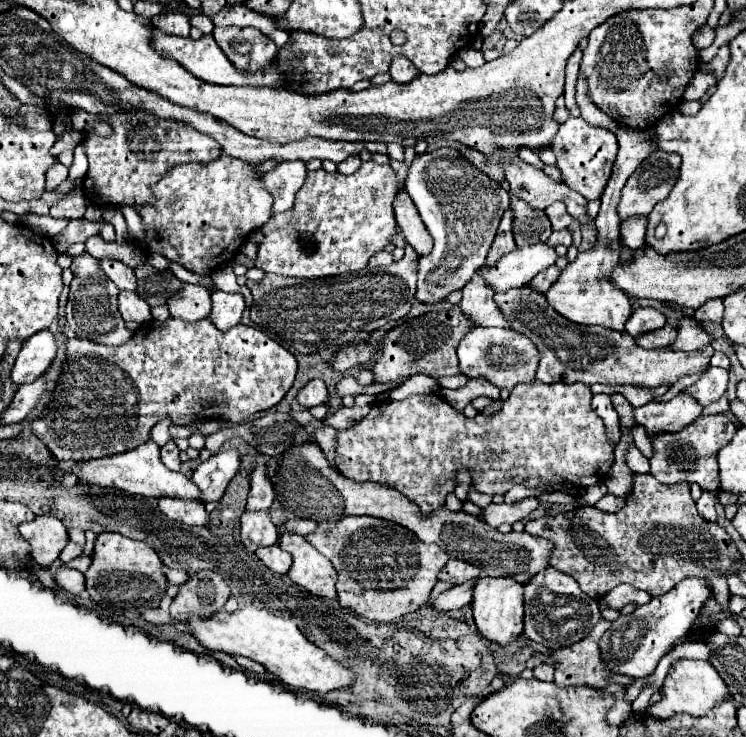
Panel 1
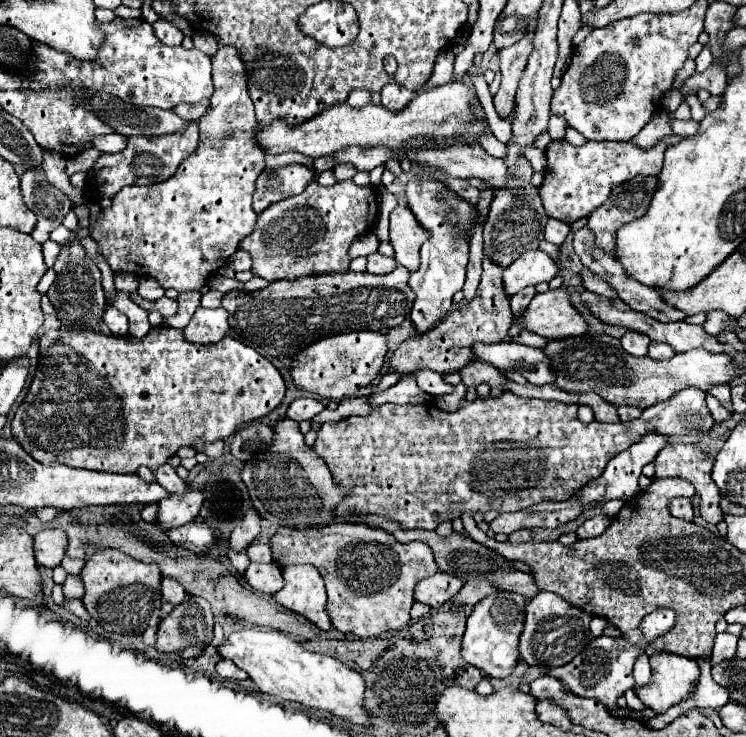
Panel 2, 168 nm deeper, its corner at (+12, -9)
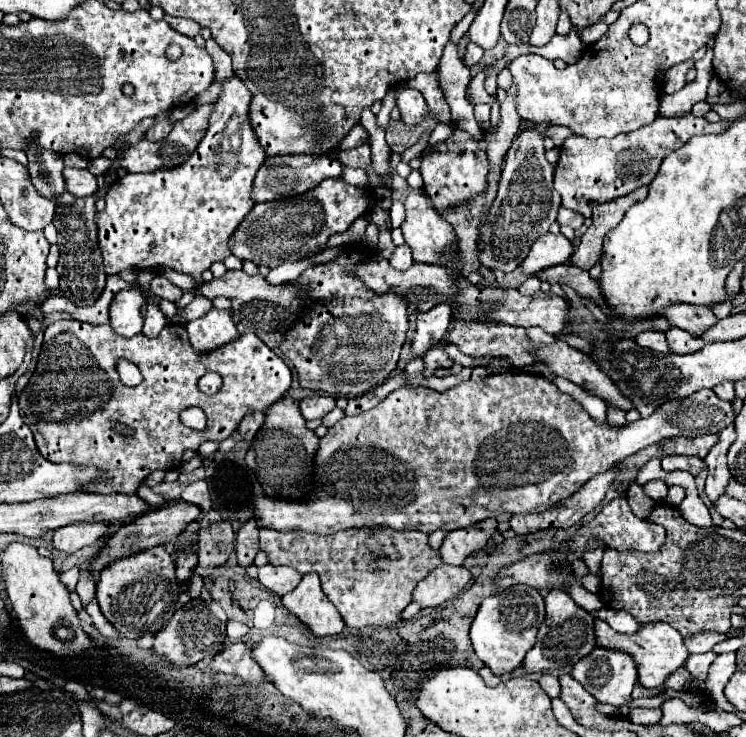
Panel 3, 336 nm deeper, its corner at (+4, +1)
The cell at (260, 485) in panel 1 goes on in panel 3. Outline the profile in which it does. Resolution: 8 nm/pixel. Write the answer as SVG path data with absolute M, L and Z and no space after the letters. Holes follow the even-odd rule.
M254 518L246 520L242 528L236 534L236 554L238 554L238 564L240 566L250 566L254 562L256 552L260 550L258 546L258 524Z

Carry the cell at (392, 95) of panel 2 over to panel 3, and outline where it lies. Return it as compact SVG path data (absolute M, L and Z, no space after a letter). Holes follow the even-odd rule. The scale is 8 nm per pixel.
M398 86L396 88L396 106L402 114L402 120L410 126L420 124L422 118L428 112L428 104L424 102L422 92L408 88L408 86Z

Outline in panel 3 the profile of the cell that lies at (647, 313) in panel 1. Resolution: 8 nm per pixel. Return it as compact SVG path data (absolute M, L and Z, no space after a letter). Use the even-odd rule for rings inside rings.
M644 330L636 336L636 342L648 350L656 350L656 352L662 352L662 354L668 354L668 344L666 344L666 338L664 338L664 332L656 332L656 330Z

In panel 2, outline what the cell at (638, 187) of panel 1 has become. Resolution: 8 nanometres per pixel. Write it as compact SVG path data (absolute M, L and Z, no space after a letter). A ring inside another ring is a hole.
M636 176L612 190L608 200L588 216L588 228L592 230L598 248L612 252L616 230L622 224L644 216L656 190L656 182L658 180L652 176Z

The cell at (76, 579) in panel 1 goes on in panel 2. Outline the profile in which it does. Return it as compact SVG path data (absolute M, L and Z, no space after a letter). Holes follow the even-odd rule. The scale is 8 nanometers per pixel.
M68 600L68 602L66 602L66 608L68 608L74 616L78 616L82 622L88 622L88 620L90 620L90 616L88 616L82 600Z

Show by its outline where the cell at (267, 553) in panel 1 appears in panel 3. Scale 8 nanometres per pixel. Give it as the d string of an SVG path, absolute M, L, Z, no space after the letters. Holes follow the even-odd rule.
M264 564L258 568L258 582L266 586L268 590L284 596L288 590L296 588L300 582L300 574L292 570L290 566L274 566L274 564Z

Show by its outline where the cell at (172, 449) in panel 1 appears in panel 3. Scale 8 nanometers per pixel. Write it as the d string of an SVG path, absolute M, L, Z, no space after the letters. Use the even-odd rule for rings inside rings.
M196 480L196 482L190 482L184 490L182 490L182 496L180 496L184 502L192 502L196 506L200 506L202 510L210 510L212 508L212 502L210 502L210 494L208 494L208 486L204 480Z

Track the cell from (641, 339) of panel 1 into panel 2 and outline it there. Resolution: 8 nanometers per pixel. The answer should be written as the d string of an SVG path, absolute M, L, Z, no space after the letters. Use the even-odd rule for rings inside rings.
M650 342L650 348L648 348L648 356L654 358L654 360L668 360L672 358L676 352L668 346L668 344L660 344L660 342Z

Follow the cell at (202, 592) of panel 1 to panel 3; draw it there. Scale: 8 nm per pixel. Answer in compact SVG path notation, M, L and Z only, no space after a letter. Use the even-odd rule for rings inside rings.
M190 600L184 608L176 610L170 622L156 634L154 650L166 656L172 664L196 664L206 656L214 656L222 650L226 640L226 612L216 600Z

